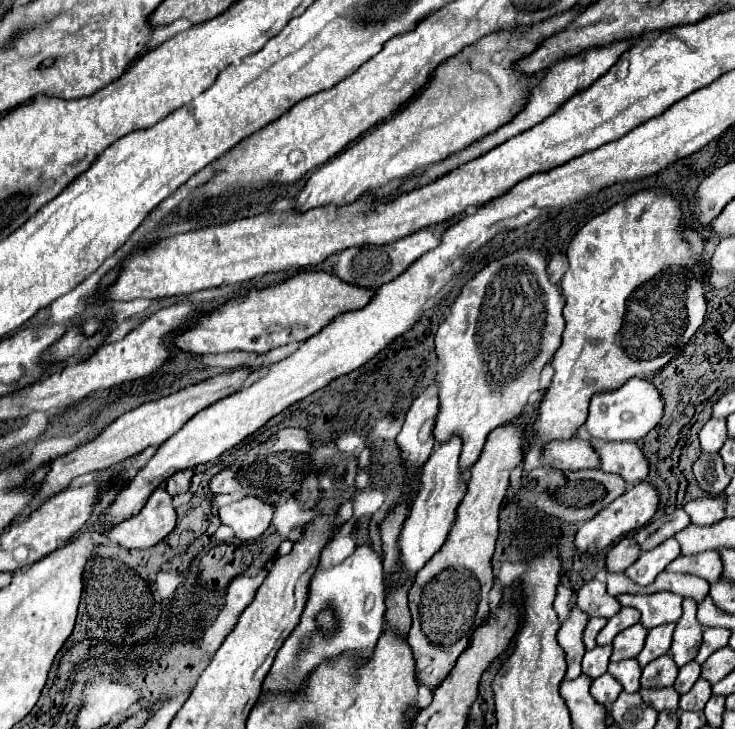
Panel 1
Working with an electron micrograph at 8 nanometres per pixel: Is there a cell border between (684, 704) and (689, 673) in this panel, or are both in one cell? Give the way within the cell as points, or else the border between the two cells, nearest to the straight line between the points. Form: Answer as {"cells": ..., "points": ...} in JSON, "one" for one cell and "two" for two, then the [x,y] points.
{"cells":"two","points":[[680,695],[687,694],[687,692],[689,692],[689,690],[693,688],[695,682],[697,682],[697,680],[699,680],[700,677]]}

